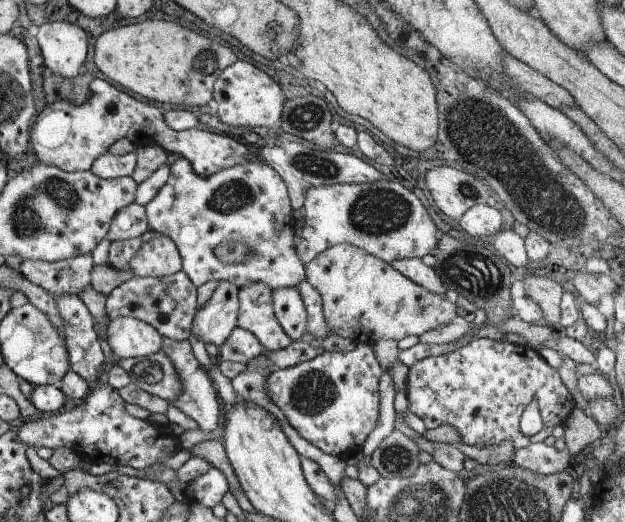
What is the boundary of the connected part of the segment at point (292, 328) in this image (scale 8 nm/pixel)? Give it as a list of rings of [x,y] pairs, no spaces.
[[[281,287],[272,291],[274,314],[279,325],[292,340],[304,339],[307,313],[299,291],[294,287]]]

